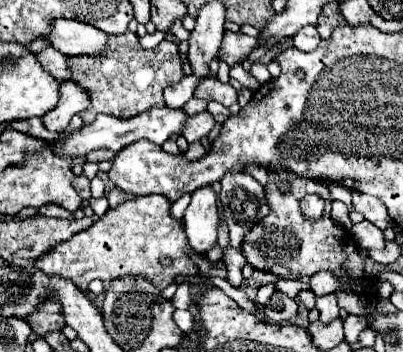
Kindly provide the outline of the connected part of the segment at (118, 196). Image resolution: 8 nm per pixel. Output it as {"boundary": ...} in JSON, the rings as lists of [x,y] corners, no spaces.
{"boundary":[[[112,188],[112,190],[106,194],[106,198],[108,198],[108,202],[110,202],[110,208],[114,208],[114,206],[118,206],[118,204],[130,200],[130,198],[134,198],[134,196],[128,194],[128,192],[124,192],[124,190],[120,190],[120,188]]]}

